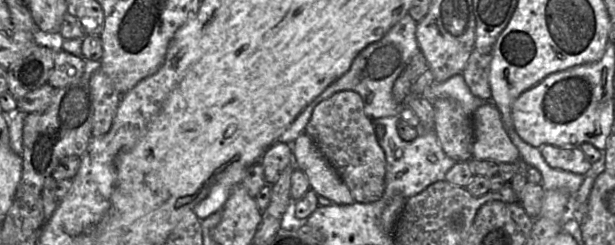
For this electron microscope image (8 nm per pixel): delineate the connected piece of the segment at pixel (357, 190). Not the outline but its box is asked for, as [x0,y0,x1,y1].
[305,90,386,203]

